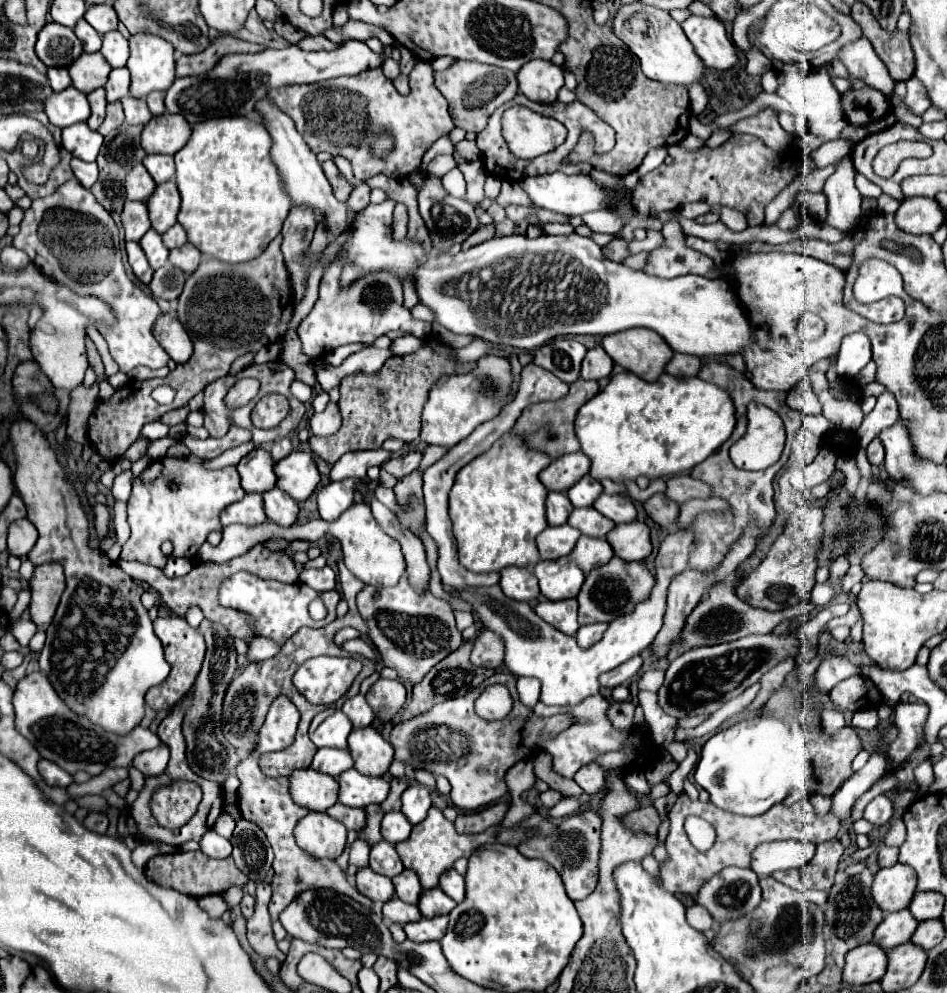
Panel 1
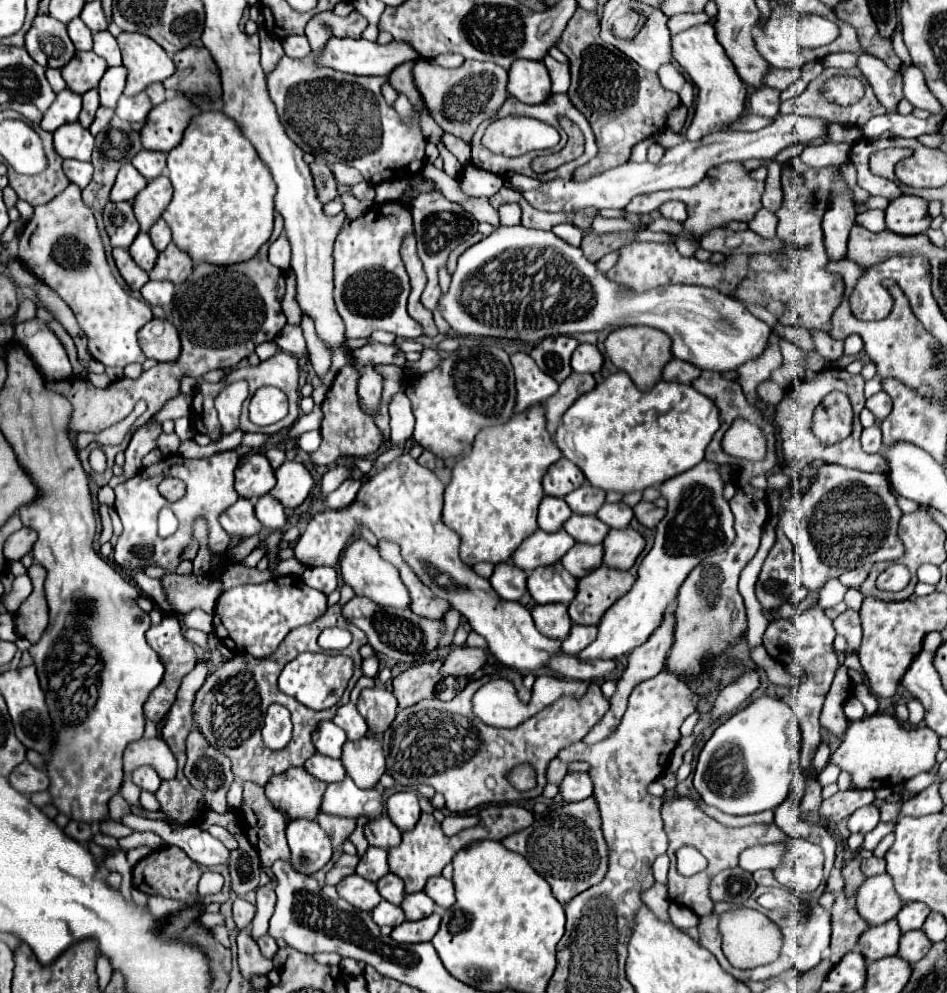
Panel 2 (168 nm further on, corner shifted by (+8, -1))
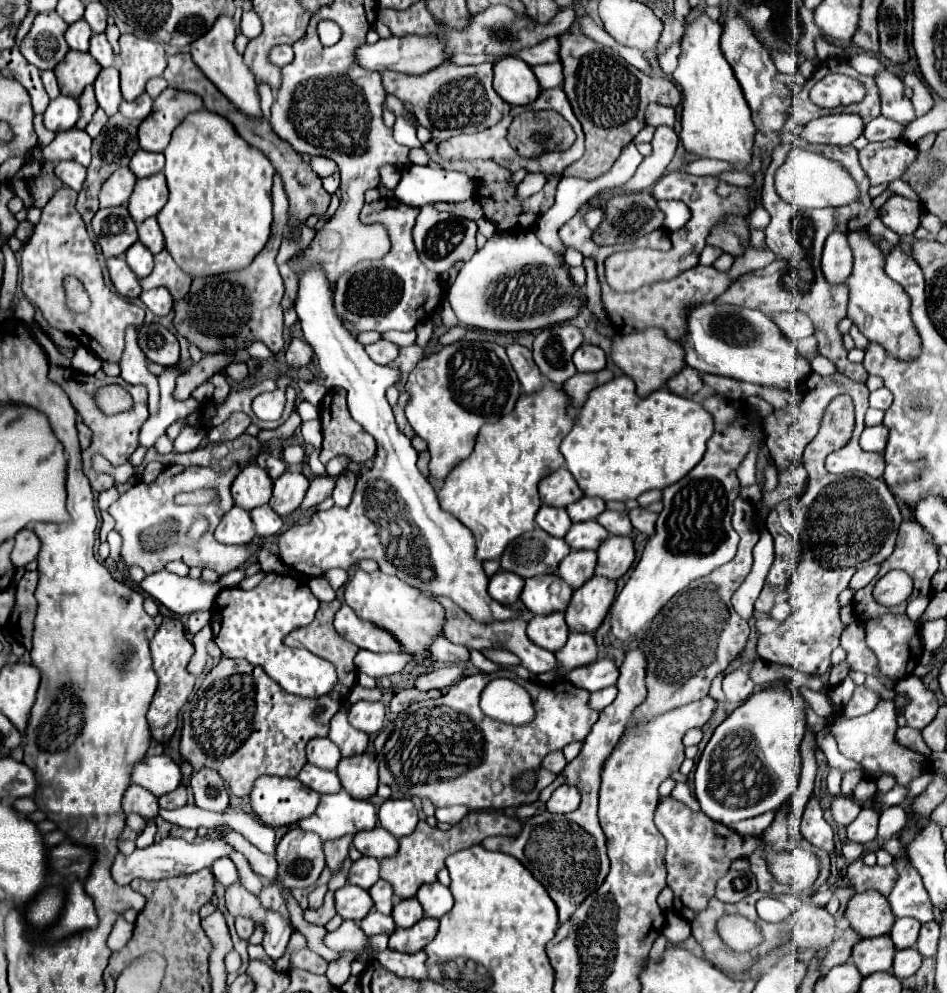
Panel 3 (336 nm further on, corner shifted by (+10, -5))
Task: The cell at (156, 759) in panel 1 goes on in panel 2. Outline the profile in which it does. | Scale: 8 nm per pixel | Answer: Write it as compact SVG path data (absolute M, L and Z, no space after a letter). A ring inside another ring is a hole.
M142 766L142 768L138 768L138 770L132 772L132 782L134 782L138 788L142 788L142 790L154 794L154 792L158 790L158 786L160 786L162 780L160 780L158 774L154 772L154 768Z

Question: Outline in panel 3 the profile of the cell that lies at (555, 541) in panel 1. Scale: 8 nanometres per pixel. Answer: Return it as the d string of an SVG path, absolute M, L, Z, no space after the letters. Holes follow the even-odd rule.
M536 528L528 534L522 534L504 550L502 568L522 578L532 578L540 574L552 574L558 570L560 560L570 552L570 546L564 538L554 538L544 530Z

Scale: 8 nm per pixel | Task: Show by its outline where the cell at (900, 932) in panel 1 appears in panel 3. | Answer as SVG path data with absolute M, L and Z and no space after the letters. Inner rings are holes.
M888 934L876 938L864 938L854 946L852 962L856 964L862 976L868 976L880 970L892 970L894 952L896 948Z

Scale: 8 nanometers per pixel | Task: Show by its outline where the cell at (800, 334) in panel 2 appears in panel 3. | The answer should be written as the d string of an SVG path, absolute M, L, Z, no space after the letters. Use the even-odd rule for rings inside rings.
M818 354L810 364L812 364L812 370L818 372L820 376L830 376L830 374L836 374L836 372L838 372L836 366L832 366L832 362L830 362L828 358L820 356L820 354Z

